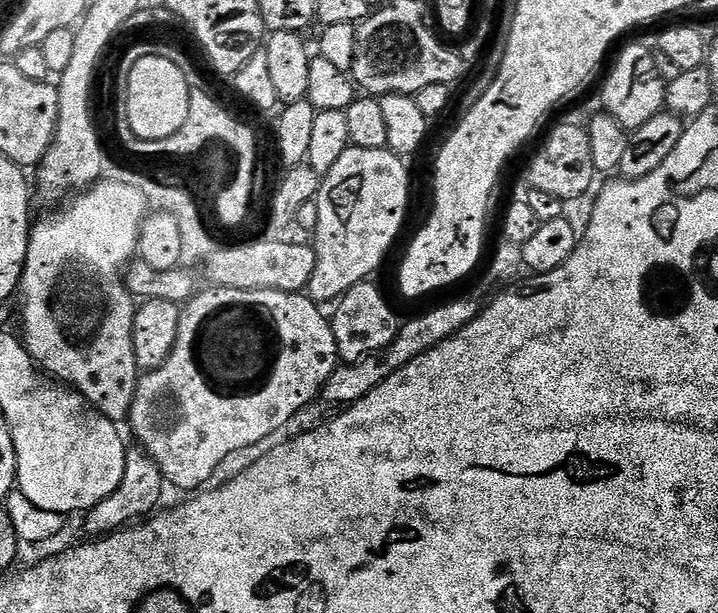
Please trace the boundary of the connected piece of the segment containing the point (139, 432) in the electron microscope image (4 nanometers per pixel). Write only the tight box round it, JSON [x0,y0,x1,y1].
[130,286,340,490]

